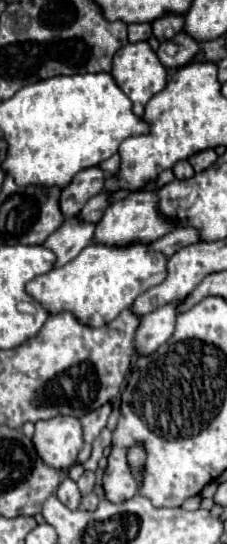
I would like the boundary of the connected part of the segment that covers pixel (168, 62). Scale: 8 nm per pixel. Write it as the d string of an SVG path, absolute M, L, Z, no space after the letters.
M178 32L172 40L178 44L176 56L168 56L168 54L164 52L164 48L160 46L160 50L158 50L160 62L162 62L166 68L180 68L180 66L186 66L188 62L192 62L194 54L196 54L198 48L200 48L198 42L196 42L192 36L188 36L186 32Z

